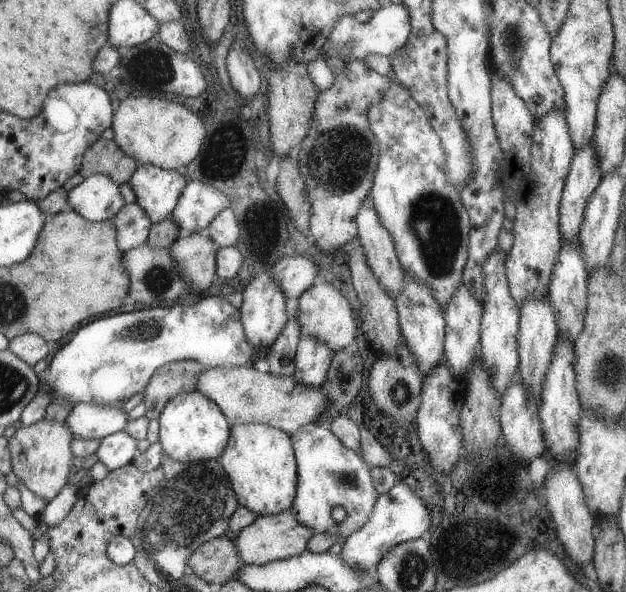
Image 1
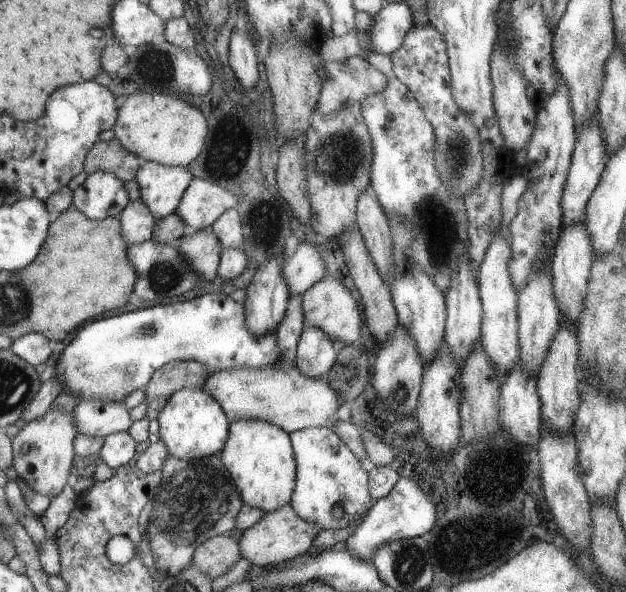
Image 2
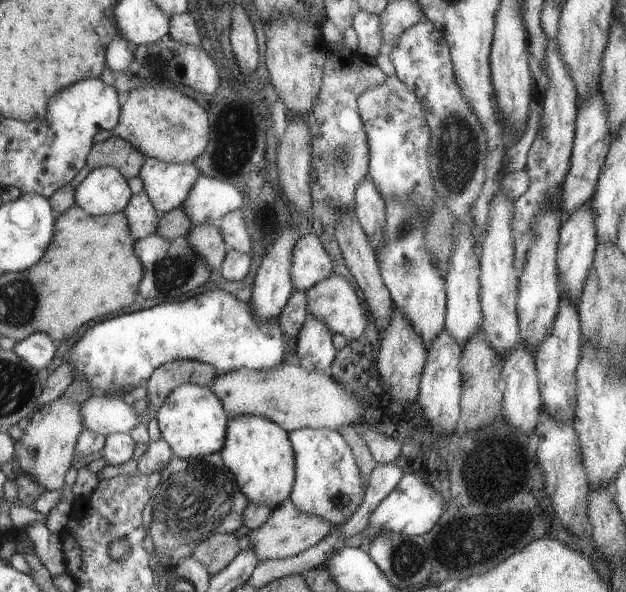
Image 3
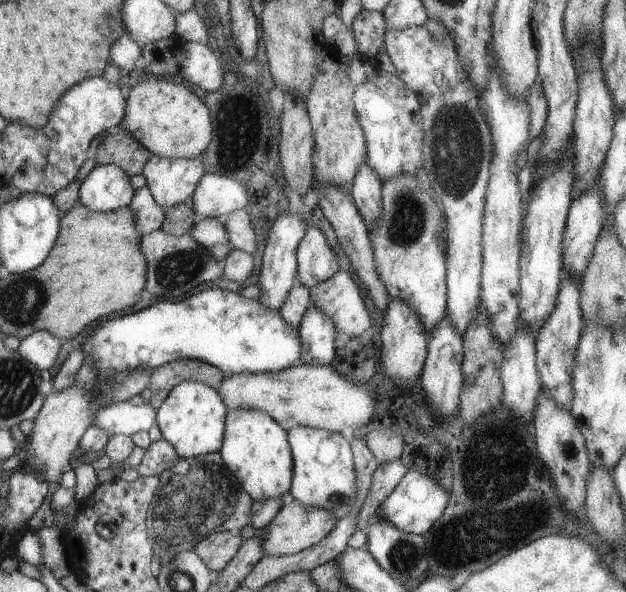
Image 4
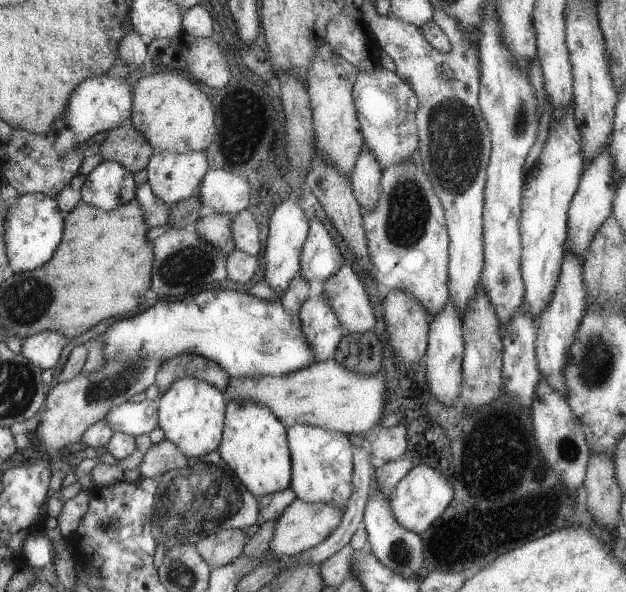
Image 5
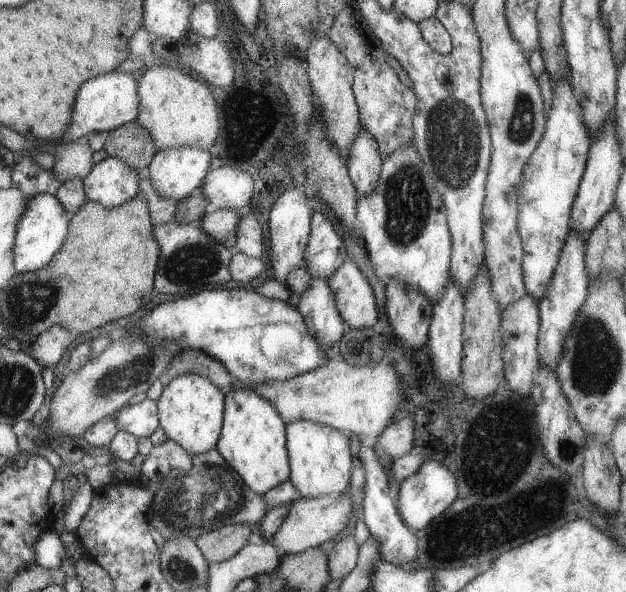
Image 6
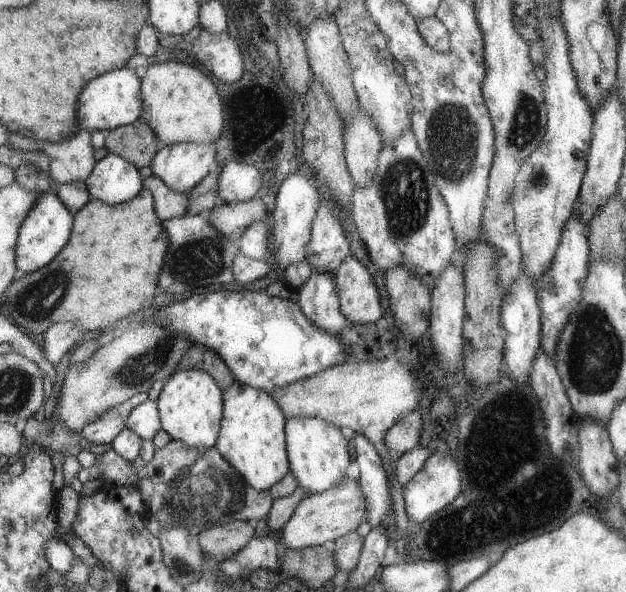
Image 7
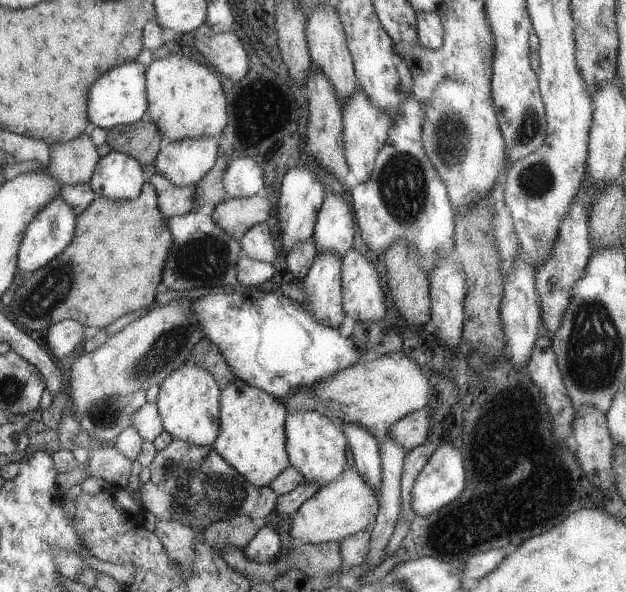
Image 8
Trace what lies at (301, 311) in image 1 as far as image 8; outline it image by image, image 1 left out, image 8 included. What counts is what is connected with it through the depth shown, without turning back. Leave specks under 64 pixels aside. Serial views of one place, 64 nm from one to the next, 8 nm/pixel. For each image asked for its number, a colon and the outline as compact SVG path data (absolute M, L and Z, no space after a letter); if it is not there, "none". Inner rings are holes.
2: M327 276L327 280L319 280L313 286L309 286L303 296L301 296L301 308L303 308L303 324L305 326L315 326L321 328L335 346L345 346L345 344L355 344L357 336L361 332L361 312L357 308L357 304L353 302L349 290L333 280L331 276Z
3: M331 274L329 278L313 284L309 290L305 290L305 296L307 296L307 314L317 316L323 324L327 324L327 328L331 330L333 336L339 334L351 342L355 338L361 338L363 332L367 332L365 310L361 308L361 302L357 300L355 290L343 278Z
4: M339 270L329 280L319 282L311 296L311 304L331 316L335 328L349 338L357 338L361 332L367 332L371 324L359 288L345 270Z
5: M345 262L331 278L321 284L321 294L331 302L331 308L339 316L339 322L347 334L369 332L369 328L375 324L373 310L361 280L347 264L349 262Z
6: M349 258L329 278L331 290L335 290L335 302L339 314L347 322L347 328L369 328L377 322L377 308L373 292L363 274Z
7: M349 254L333 272L341 312L353 326L369 326L381 316L375 284L369 272Z
8: M353 248L341 258L341 288L343 310L359 324L385 318L385 298L371 258L357 254Z

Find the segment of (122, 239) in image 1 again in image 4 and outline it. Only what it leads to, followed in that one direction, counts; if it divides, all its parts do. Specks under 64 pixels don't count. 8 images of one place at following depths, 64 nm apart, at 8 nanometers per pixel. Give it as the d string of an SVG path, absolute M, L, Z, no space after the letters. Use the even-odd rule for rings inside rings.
M147 186L135 190L133 200L129 202L129 208L135 212L135 222L139 224L139 234L149 234L155 230L161 230L167 218L167 210L155 202L155 196Z

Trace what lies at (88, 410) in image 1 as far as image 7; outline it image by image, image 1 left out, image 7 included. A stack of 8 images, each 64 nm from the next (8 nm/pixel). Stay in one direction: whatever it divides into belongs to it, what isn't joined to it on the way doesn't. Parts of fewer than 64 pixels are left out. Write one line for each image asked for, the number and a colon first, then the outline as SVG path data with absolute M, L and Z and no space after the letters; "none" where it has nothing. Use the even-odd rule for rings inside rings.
2: M81 400L73 408L75 424L79 426L77 434L87 434L95 438L105 438L115 432L127 432L131 426L129 410L119 402L103 402L103 400Z
3: M93 396L83 402L83 430L91 430L107 438L109 434L129 434L133 426L149 424L149 412L137 414L133 406L119 398Z
4: M115 402L99 410L93 426L103 428L109 436L133 436L135 432L149 432L149 428L155 424L155 412L157 410L149 402L141 406L133 406L131 402Z
5: M143 400L139 404L127 402L127 404L119 404L119 408L115 408L113 412L107 412L105 422L109 422L107 426L111 426L113 434L127 434L127 436L149 436L149 432L153 428L159 428L159 418L157 418L157 406L159 400Z
6: M143 400L133 406L125 406L115 414L115 422L119 426L119 432L133 434L135 438L149 438L159 428L159 410L157 402Z
7: M149 398L143 400L139 406L135 406L125 420L125 428L133 430L139 438L151 440L159 430L161 430L161 420L159 420L159 410L157 402L151 402Z

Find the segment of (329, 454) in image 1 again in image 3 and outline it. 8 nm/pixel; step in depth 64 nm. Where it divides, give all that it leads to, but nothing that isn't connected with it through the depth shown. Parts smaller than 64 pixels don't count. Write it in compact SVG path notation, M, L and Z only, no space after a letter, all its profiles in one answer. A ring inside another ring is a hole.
M297 428L289 434L291 450L295 452L295 486L289 502L295 504L295 510L323 518L329 526L343 526L363 504L363 476L355 462L355 454L347 440L339 432L331 430L313 430Z

